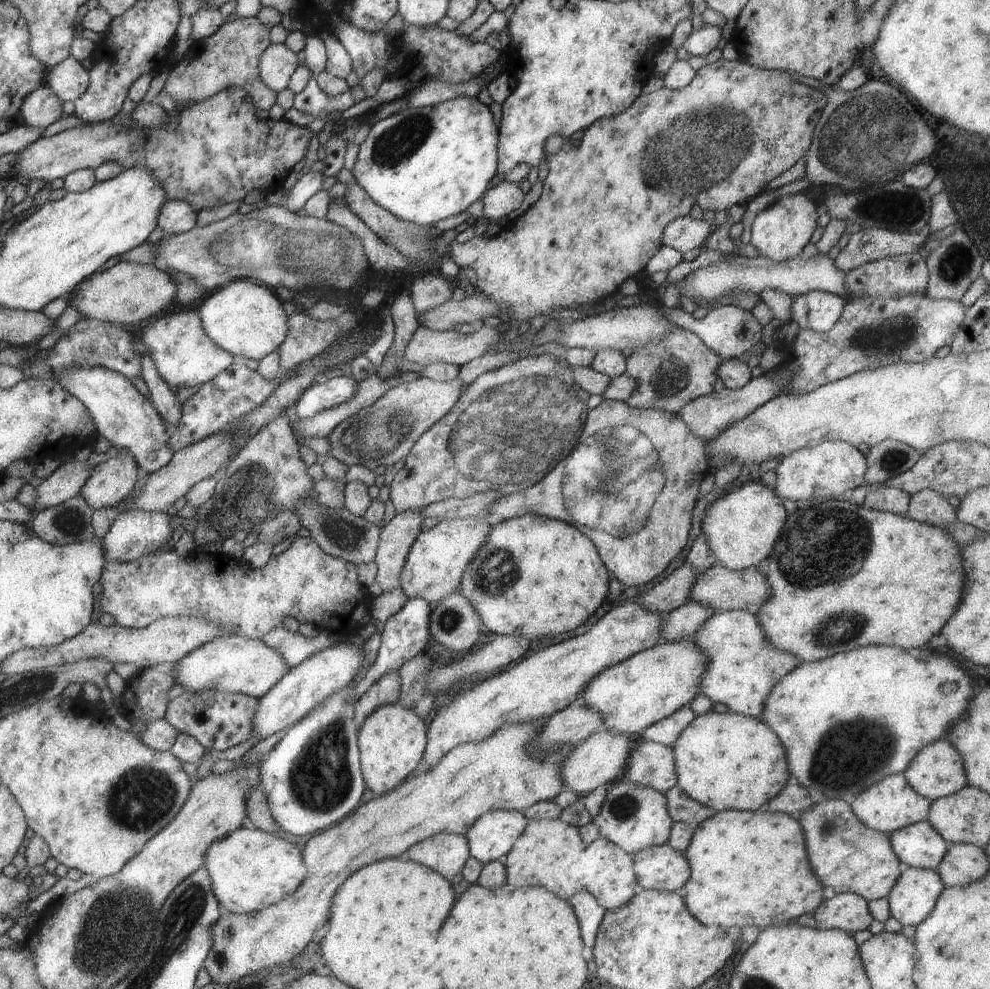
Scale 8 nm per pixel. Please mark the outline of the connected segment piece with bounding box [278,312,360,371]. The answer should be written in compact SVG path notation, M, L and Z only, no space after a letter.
M353 312L321 321L310 315L294 313L288 317L289 331L279 346L282 371L288 371L336 344L337 338L360 326Z

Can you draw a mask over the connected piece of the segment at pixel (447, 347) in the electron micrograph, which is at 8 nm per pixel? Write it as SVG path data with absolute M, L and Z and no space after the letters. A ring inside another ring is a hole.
M420 325L403 350L403 360L404 362L416 362L416 364L422 364L425 367L434 363L452 363L460 368L460 366L470 362L473 358L484 355L491 344L502 343L500 340L502 340L506 329L508 327L504 325L494 329L482 326L472 334L465 335L456 330L433 331Z

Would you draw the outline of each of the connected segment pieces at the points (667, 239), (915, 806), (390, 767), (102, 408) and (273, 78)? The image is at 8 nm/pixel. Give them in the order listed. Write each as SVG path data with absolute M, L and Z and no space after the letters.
M690 215L678 217L665 226L661 244L681 253L688 252L698 247L704 247L712 229L713 227L705 220L694 220Z
M896 773L888 775L880 782L865 788L860 794L857 794L855 800L851 803L851 807L854 814L868 828L892 834L899 828L928 820L927 816L932 803L933 800L920 796L908 784L904 773Z
M399 702L385 704L372 712L362 723L357 737L365 783L376 794L394 790L402 780L415 774L421 768L422 755L428 742L424 719Z
M74 366L71 369L64 369L55 378L55 381L58 381L72 396L79 398L84 403L94 419L97 430L104 438L113 442L118 449L128 448L135 461L148 474L160 470L173 457L167 445L170 429L164 422L164 418L154 408L151 400L141 394L132 381L123 374L116 373L115 370L105 366L92 366L92 368Z
M272 43L259 58L262 80L276 92L287 88L290 77L298 67L298 56L286 43Z

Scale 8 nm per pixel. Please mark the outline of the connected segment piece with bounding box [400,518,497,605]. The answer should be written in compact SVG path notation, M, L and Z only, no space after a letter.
M444 519L434 528L420 531L412 543L401 572L400 584L408 598L422 597L433 605L459 590L462 572L485 541L495 519Z

